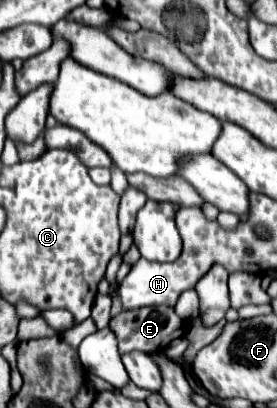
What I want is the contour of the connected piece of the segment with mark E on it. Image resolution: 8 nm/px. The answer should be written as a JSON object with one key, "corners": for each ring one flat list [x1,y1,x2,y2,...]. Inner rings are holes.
{"corners":[[158,305,158,307,144,307,138,311,128,311,128,313,120,313,116,317,112,317,110,321,110,329,114,331,116,339,118,339,118,351,120,355,130,353,134,349,144,351,144,353,154,353,164,349,166,345,170,345,172,339,178,339,186,333,188,325,186,321,182,321,172,307,168,305]]}

